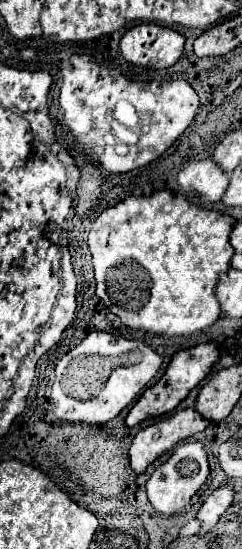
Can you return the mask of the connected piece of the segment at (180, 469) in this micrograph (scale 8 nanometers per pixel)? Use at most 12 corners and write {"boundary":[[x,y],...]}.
{"boundary":[[203,442],[181,444],[147,482],[149,502],[181,514],[207,482]]}

